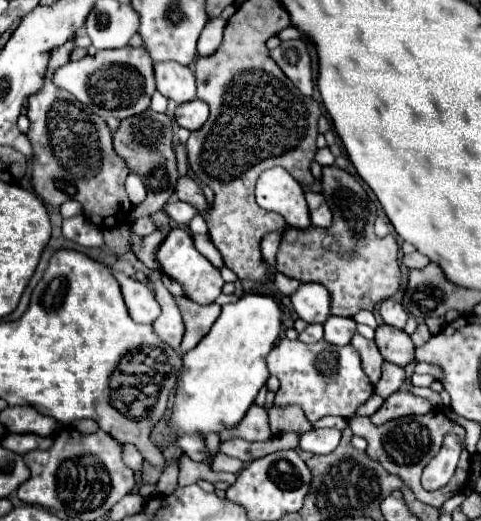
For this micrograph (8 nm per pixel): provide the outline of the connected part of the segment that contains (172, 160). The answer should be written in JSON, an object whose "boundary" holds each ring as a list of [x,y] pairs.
{"boundary":[[[146,109],[140,115],[134,115],[134,117],[128,117],[128,119],[120,121],[120,127],[114,131],[112,139],[114,139],[114,151],[120,153],[126,167],[130,169],[130,173],[136,173],[148,189],[148,197],[144,199],[140,209],[132,211],[132,215],[142,217],[144,213],[152,215],[152,213],[160,211],[168,203],[170,195],[174,193],[174,185],[178,181],[176,157],[174,157],[174,151],[172,151],[172,123],[170,123],[170,117],[166,113],[156,113],[152,109]]]}

